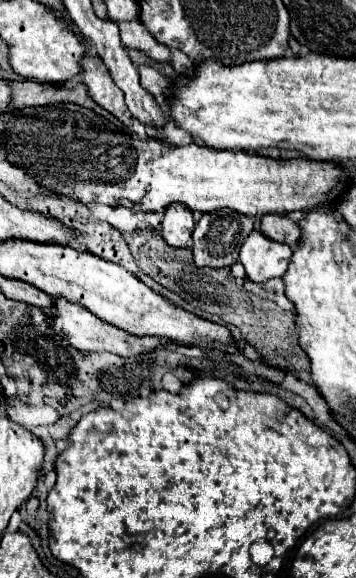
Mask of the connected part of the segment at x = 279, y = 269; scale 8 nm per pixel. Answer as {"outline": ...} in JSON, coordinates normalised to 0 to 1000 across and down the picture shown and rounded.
{"outline":[[[711,398],[677,426],[671,450],[688,460],[705,488],[750,488],[789,481],[817,453],[817,426],[744,412],[728,398]]]}

